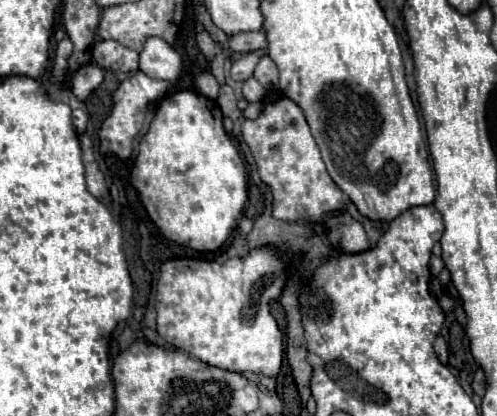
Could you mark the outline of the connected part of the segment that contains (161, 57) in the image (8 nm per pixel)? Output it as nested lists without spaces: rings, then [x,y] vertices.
[[[148,37],[140,51],[140,71],[152,79],[174,83],[182,71],[182,55],[158,37]]]

